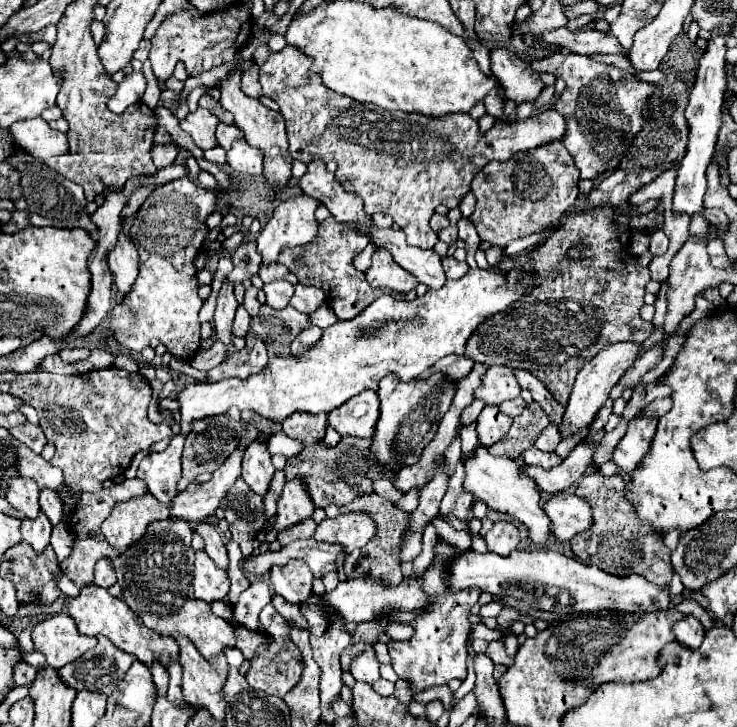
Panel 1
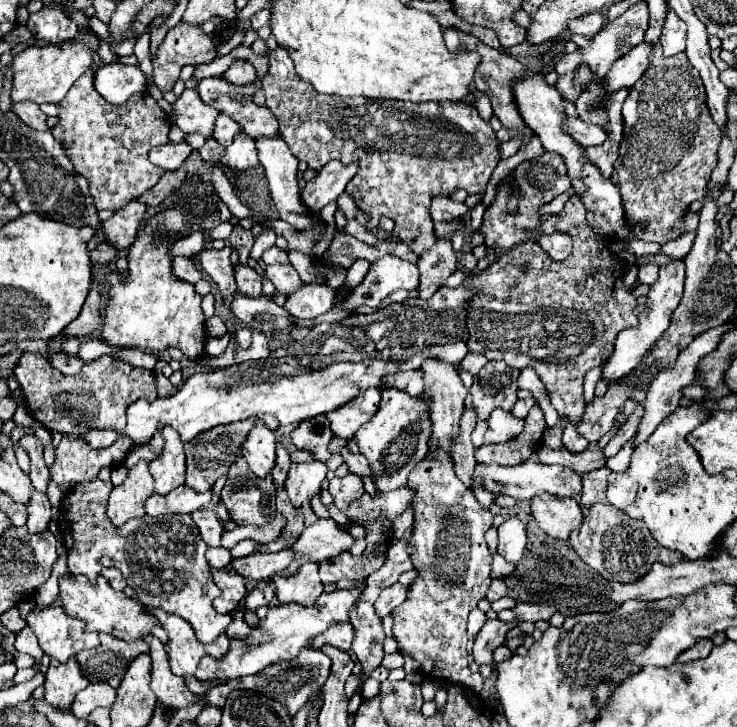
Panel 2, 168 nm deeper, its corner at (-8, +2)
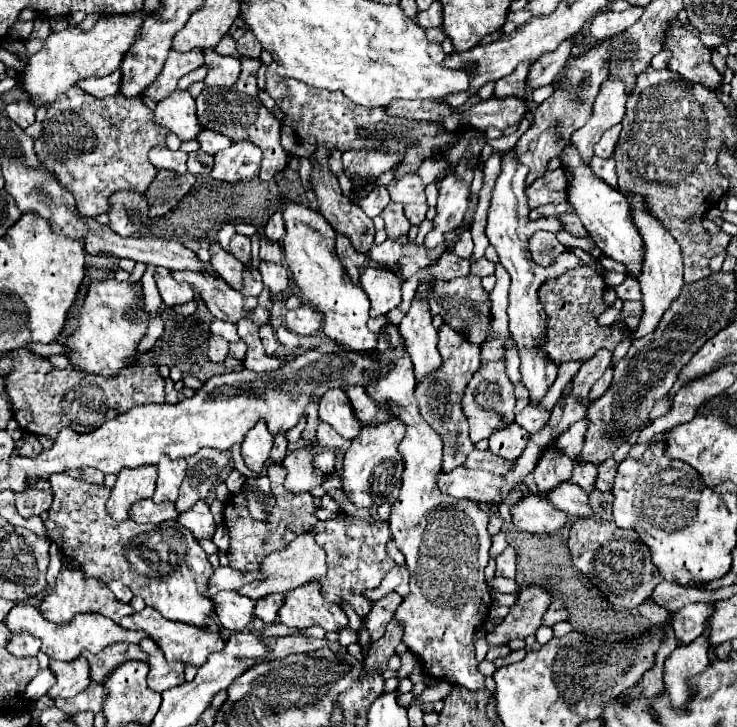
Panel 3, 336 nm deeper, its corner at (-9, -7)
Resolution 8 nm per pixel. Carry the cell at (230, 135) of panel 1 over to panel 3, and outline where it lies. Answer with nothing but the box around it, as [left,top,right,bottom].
[196,130,232,154]

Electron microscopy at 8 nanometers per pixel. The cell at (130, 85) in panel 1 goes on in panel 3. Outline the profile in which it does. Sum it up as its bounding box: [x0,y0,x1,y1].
[78,70,122,98]

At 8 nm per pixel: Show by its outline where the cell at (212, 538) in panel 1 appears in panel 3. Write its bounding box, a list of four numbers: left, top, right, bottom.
[178,502,216,540]

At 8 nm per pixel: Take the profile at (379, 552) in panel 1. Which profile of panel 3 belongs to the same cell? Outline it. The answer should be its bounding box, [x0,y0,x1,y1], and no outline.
[366,592,402,640]

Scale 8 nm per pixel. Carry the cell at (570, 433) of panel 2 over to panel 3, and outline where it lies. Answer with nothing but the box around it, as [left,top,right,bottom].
[570,460,596,492]

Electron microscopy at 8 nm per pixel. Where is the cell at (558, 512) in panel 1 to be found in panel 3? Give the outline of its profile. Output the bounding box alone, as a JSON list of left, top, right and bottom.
[512,496,568,534]

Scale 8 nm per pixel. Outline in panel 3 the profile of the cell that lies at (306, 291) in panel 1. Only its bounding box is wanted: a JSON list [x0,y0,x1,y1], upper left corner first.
[286,302,322,334]

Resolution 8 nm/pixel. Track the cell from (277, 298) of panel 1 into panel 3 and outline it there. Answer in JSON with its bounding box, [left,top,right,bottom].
[260,262,290,294]

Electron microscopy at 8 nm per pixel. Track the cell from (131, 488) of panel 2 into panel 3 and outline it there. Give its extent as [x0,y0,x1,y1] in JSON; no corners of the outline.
[106,466,156,522]

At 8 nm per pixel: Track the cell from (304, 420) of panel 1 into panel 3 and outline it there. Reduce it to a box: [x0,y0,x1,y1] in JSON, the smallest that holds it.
[312,450,334,474]

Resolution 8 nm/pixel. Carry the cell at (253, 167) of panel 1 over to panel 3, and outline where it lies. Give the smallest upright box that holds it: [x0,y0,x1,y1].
[210,142,262,182]

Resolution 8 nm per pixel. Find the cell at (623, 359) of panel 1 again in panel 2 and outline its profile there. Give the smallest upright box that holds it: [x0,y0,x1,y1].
[603,261,685,381]

